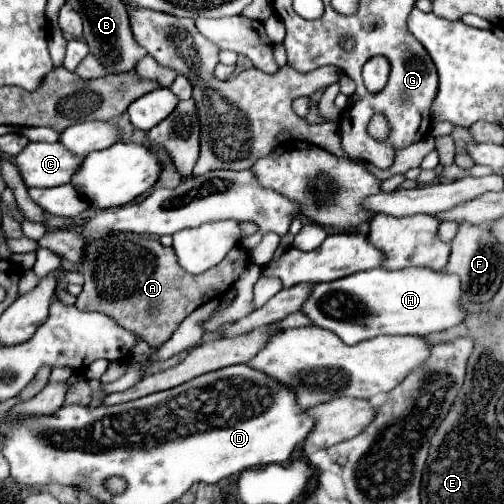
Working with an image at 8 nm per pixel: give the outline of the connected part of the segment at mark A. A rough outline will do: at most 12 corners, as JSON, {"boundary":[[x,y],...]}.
{"boundary":[[84,226],[76,308],[104,312],[150,348],[204,300],[220,298],[248,254],[204,274],[134,232]]}

